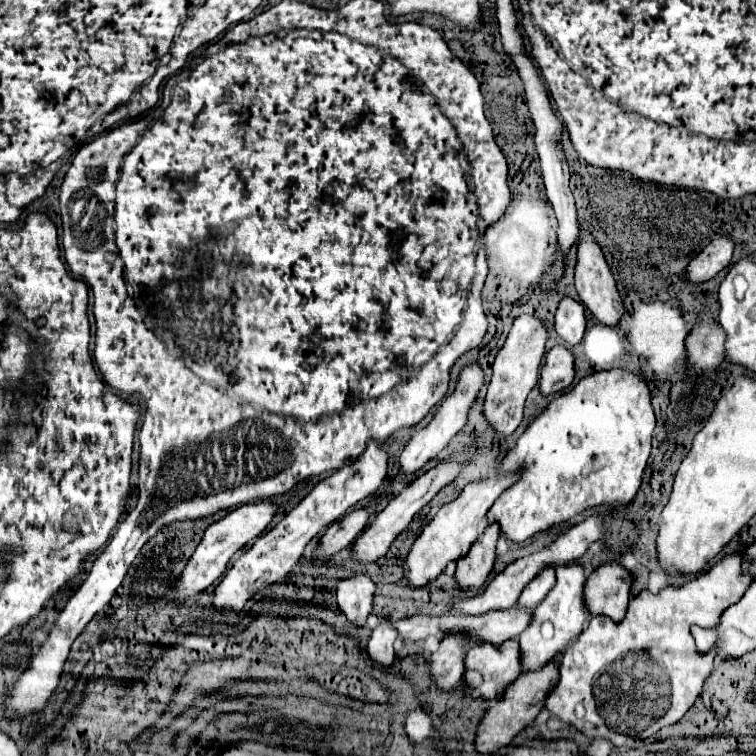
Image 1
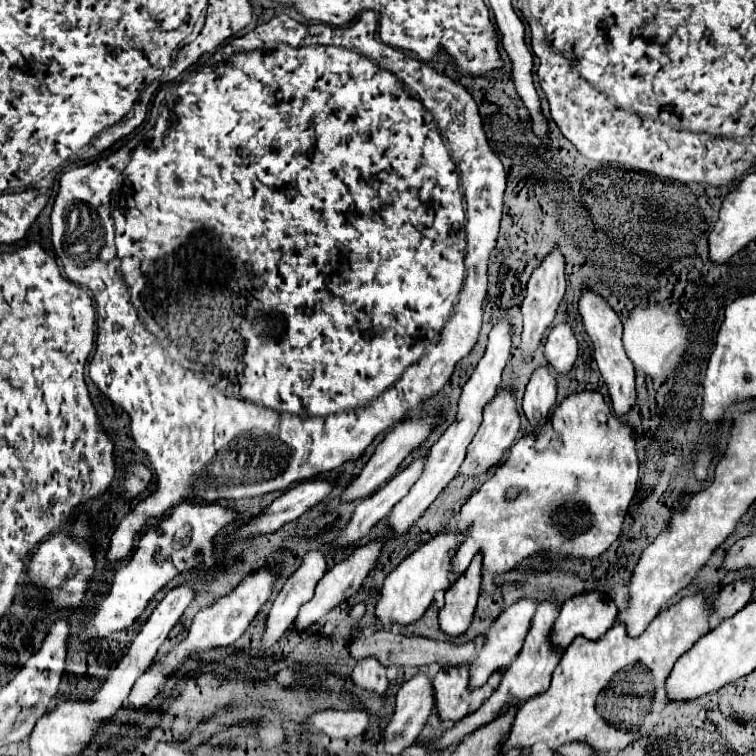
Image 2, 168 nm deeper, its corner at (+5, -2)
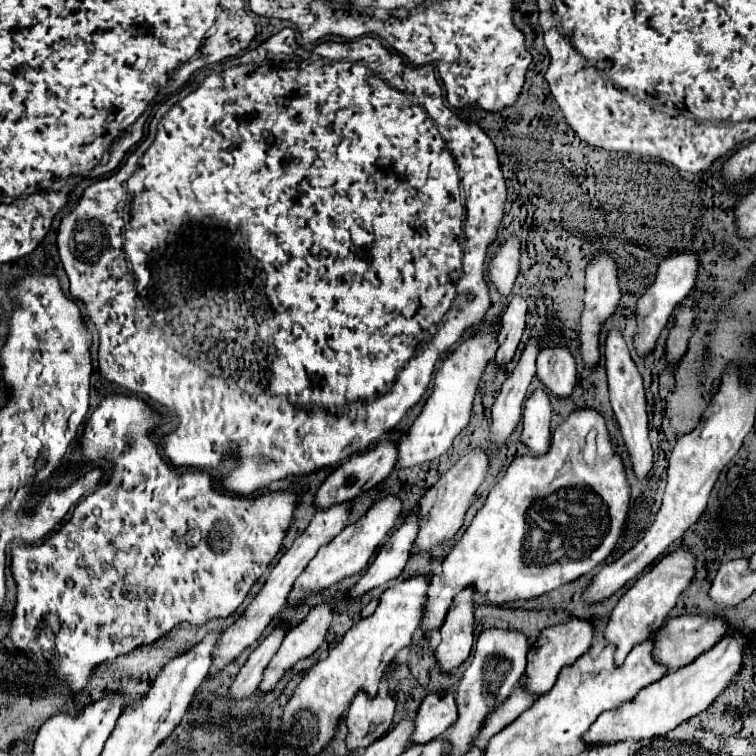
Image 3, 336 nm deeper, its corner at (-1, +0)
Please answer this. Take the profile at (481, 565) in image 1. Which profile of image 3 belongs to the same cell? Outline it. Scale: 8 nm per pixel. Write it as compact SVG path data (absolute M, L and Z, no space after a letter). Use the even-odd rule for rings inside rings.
M467 586L453 598L453 604L441 626L441 644L437 646L435 656L443 672L453 672L471 652L475 626L473 592L475 588Z

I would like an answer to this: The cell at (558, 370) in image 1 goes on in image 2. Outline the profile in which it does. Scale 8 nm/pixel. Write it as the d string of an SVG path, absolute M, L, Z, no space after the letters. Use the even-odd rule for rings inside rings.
M549 366L537 368L523 396L523 412L537 434L545 426L549 412L555 404L555 398L557 398L557 382L553 370Z

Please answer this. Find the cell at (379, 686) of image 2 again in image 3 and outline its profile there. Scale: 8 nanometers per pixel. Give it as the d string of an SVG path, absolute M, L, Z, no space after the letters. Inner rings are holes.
M359 690L347 714L347 728L349 728L347 748L349 750L367 748L373 740L381 738L391 726L393 712L395 700L391 694L383 698L379 694L369 696L365 694L365 690Z

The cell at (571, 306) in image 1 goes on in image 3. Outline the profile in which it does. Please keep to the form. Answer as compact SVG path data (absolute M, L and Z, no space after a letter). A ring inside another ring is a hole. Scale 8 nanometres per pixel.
M567 344L549 346L537 356L537 376L553 396L569 396L577 382L577 364Z

